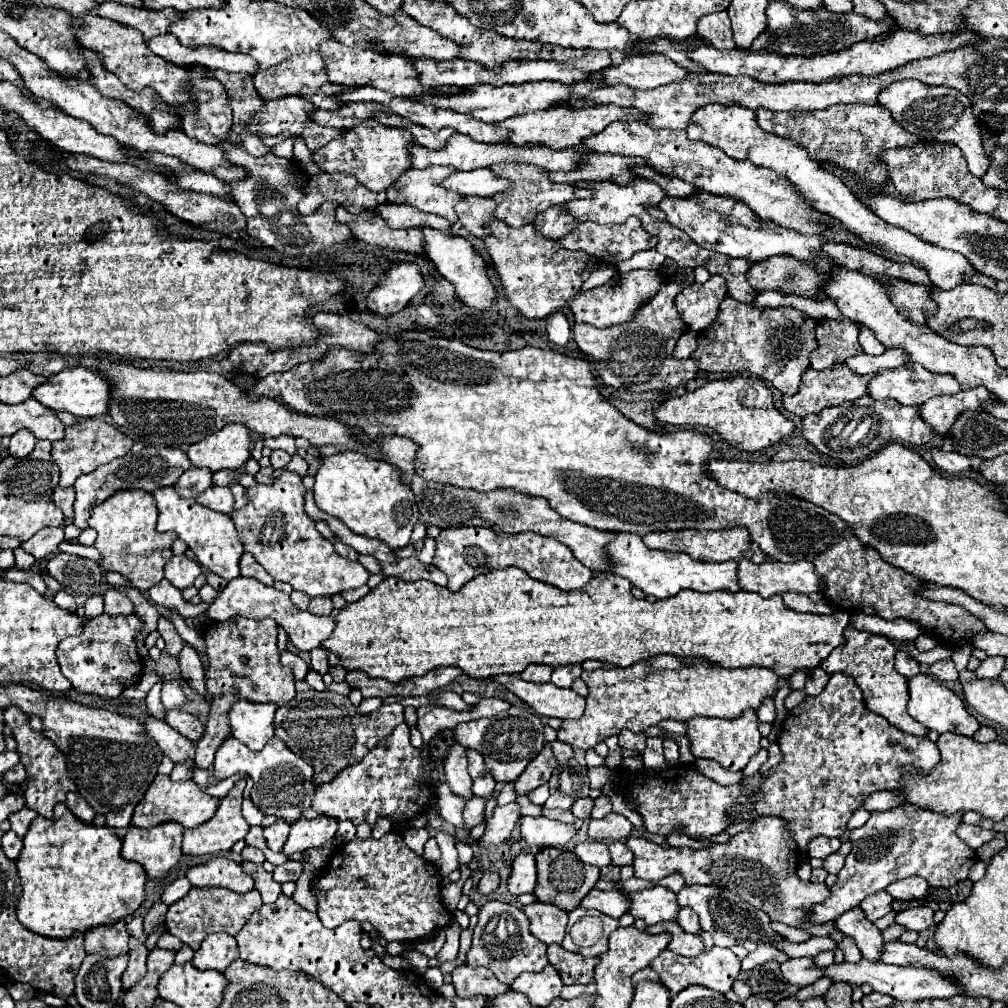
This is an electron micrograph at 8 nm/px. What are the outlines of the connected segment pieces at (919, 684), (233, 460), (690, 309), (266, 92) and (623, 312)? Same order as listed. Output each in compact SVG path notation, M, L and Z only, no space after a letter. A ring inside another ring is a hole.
M930 674L912 676L908 680L908 690L910 690L908 714L914 720L918 720L920 724L924 724L928 730L936 730L938 734L954 732L954 734L962 734L962 736L972 736L980 728L976 718L966 712L964 702L950 688L946 688L940 680L934 680L934 676L930 676Z
M228 424L220 432L192 444L188 448L188 458L192 466L206 466L212 472L218 472L224 468L242 468L250 458L250 450L250 430L244 424Z
M710 276L706 284L692 284L684 288L678 298L676 306L682 312L682 320L688 324L690 330L702 332L710 326L718 314L718 306L728 294L722 276Z
M310 52L310 54L298 54L298 56L290 56L288 60L284 60L282 64L268 68L266 72L256 72L254 74L254 88L258 90L258 94L268 102L268 100L280 100L286 96L300 96L304 100L310 100L316 104L316 108L322 110L336 110L340 108L344 102L338 102L336 98L352 88L342 88L342 84L330 84L330 80L326 80L326 68L322 68L322 58L318 52Z
M632 270L626 274L618 272L606 284L592 288L592 290L576 296L574 300L570 300L570 310L572 310L576 322L592 324L598 328L608 328L614 324L630 322L636 316L636 312L640 310L640 306L656 296L656 292L662 288L662 284L664 284L664 278L656 270Z

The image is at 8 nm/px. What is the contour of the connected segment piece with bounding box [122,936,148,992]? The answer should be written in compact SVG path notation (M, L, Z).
M138 938L129 939L129 963L124 976L122 976L122 990L126 992L126 988L134 986L144 974L146 974L146 958L148 958L148 950L146 946L138 940Z

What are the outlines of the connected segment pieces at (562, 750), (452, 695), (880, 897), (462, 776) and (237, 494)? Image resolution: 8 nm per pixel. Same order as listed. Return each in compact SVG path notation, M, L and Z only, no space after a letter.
M554 740L554 742L548 742L548 746L552 748L552 752L554 752L554 756L556 756L556 760L562 764L562 762L566 762L566 760L570 760L574 754L572 754L572 748L570 748L570 744L566 744L566 742L560 742L560 740Z
M446 690L446 692L440 696L438 706L446 706L446 708L458 710L458 712L468 712L468 710L472 708L472 706L468 706L456 692L450 692L450 690Z
M882 890L882 892L876 892L874 896L868 896L866 900L862 900L860 908L864 910L864 914L870 922L876 922L878 918L892 912L892 902L894 902L894 898L886 890Z
M454 742L452 748L450 748L450 752L448 752L448 756L446 756L446 760L444 760L444 770L446 770L446 778L448 778L450 790L452 790L456 796L468 800L468 798L474 796L474 792L472 792L470 774L468 774L468 770L466 770L466 764L468 764L468 762L466 762L464 750L466 750L466 748L462 748L460 744Z
M232 484L230 486L230 490L232 490L232 494L234 494L234 508L236 510L240 510L240 508L244 508L246 506L246 488L242 486L242 484Z

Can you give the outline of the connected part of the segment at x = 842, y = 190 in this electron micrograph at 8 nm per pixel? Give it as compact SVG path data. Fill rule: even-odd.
M708 104L706 108L698 108L698 112L694 112L694 116L686 128L686 134L690 140L702 140L710 146L724 150L730 158L750 160L756 166L770 168L770 170L778 172L780 176L786 176L786 180L790 180L790 184L794 184L794 188L798 188L798 192L802 192L802 200L806 200L812 208L842 222L850 232L854 232L866 244L874 244L886 252L900 254L900 256L910 258L916 264L922 264L922 268L930 276L930 282L942 290L956 288L958 284L964 282L966 276L970 276L970 272L974 272L974 266L962 254L932 246L932 244L916 238L914 234L894 228L892 224L886 224L882 218L874 216L874 212L870 212L862 204L862 200L836 174L824 170L818 162L810 160L808 152L804 152L796 142L764 132L756 122L756 112L752 112L748 108L722 106L722 104Z

